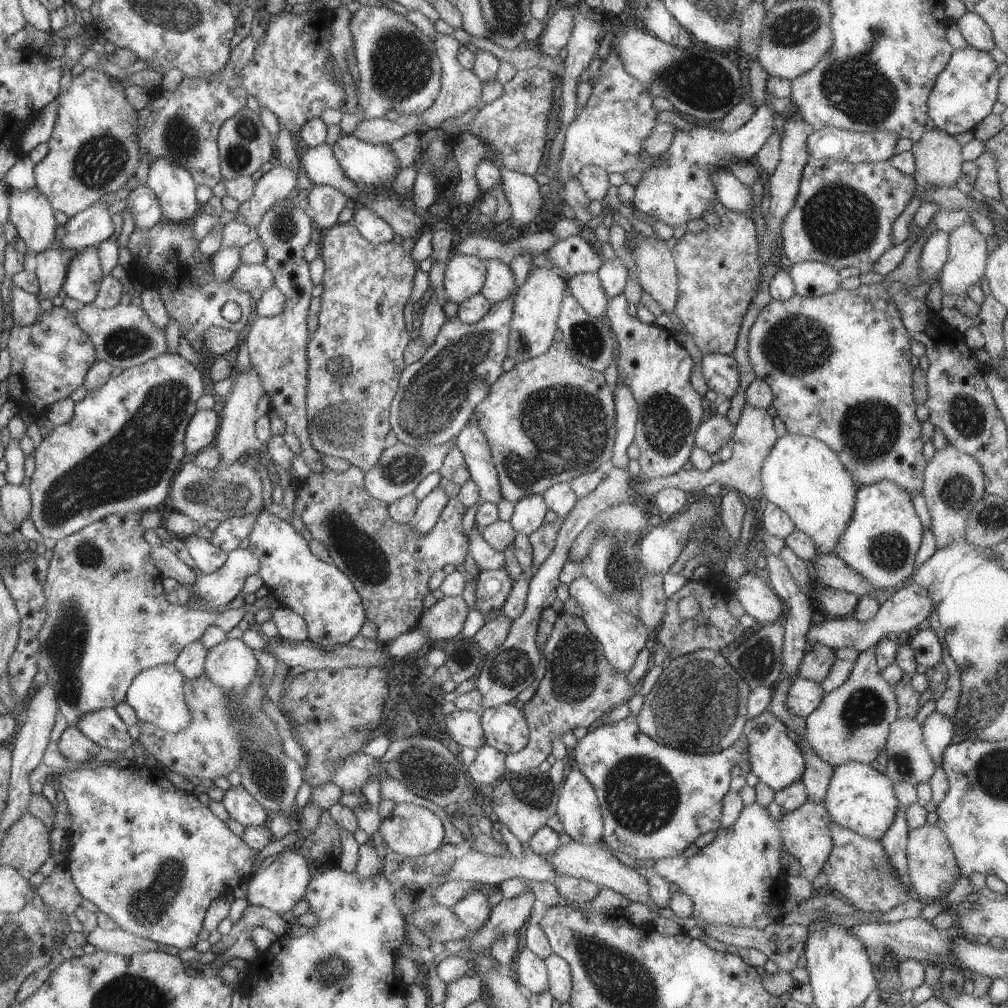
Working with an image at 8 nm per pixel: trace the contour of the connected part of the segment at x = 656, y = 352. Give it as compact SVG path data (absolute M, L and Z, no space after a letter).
M624 294L607 300L605 318L617 340L617 377L621 378L637 403L633 443L640 449L638 464L647 479L669 476L687 462L694 446L694 431L701 424L701 396L693 390L689 374L693 360L673 333L655 323L644 324L627 312Z

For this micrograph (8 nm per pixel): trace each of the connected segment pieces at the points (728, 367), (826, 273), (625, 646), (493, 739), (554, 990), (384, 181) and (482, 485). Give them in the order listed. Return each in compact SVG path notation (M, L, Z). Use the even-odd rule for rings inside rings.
M705 354L701 357L701 372L708 390L713 390L720 399L729 400L739 385L739 371L733 355Z
M815 261L792 263L787 271L794 291L802 297L818 297L835 292L842 280L837 270Z
M581 575L573 579L568 585L569 598L573 598L579 608L581 608L581 620L585 624L585 628L597 639L601 644L603 654L611 664L613 670L627 674L637 658L637 654L647 642L647 629L637 616L633 616L631 612L625 612L621 606L617 606L615 602L611 602L611 598L603 596L601 590L589 582L585 576Z
M515 702L486 708L480 714L486 744L503 754L521 750L528 740L528 724Z
M553 953L544 958L544 963L547 967L549 994L560 1003L568 1003L573 986L569 965Z
M341 134L331 150L349 180L361 187L383 186L389 192L399 166L388 143L367 144L355 136Z
M467 421L454 440L462 454L469 478L477 484L480 500L497 504L502 496L490 448L481 429Z

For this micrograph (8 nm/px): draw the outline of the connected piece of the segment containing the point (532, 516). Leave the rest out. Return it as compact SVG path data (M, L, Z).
M542 495L524 496L514 503L509 522L516 534L529 536L542 525L547 511Z

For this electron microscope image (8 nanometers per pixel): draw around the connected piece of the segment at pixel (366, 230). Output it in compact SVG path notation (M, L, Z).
M356 207L351 218L357 232L371 244L385 244L393 238L393 230L387 222L373 214L373 210Z

